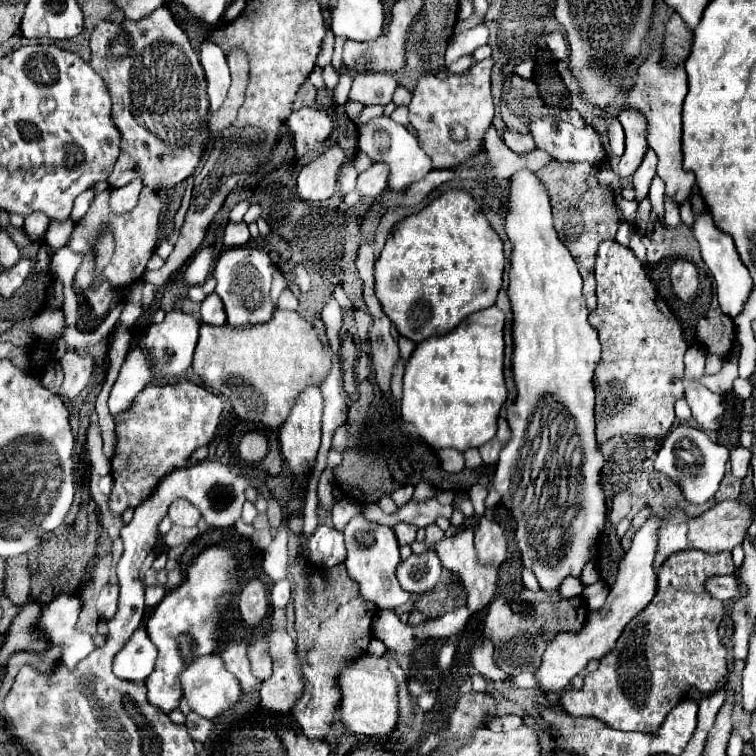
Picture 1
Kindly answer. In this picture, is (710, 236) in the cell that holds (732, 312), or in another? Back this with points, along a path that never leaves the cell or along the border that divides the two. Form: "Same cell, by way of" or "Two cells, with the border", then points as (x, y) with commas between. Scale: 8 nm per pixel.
Same cell, by way of (704, 241)

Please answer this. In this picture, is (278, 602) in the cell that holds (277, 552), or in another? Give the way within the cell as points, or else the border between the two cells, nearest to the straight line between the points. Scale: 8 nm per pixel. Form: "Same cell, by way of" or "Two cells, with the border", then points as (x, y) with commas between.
Two cells, with the border (271, 584), (274, 584), (279, 580), (290, 578)

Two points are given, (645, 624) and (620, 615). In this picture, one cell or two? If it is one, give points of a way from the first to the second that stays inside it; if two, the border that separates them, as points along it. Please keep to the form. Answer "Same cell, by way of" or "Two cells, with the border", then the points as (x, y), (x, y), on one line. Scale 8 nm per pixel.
Two cells, with the border (600, 661), (605, 654), (613, 650), (614, 645), (621, 637), (623, 630), (630, 624), (630, 621), (635, 616), (640, 615), (657, 595), (657, 568)

